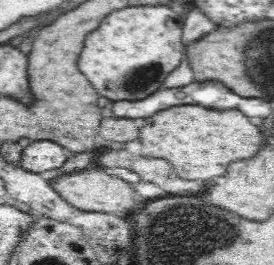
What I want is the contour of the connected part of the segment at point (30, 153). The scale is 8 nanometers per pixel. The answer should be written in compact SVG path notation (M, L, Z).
M37 140L22 149L19 165L28 172L43 174L65 163L62 146L49 140Z

